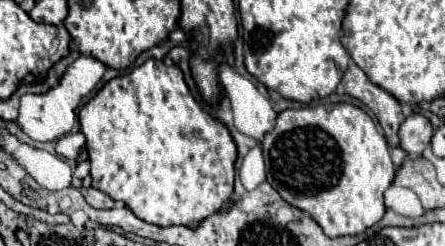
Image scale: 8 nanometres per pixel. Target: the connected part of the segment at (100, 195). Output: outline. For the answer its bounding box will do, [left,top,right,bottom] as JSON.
[82,188,116,208]

